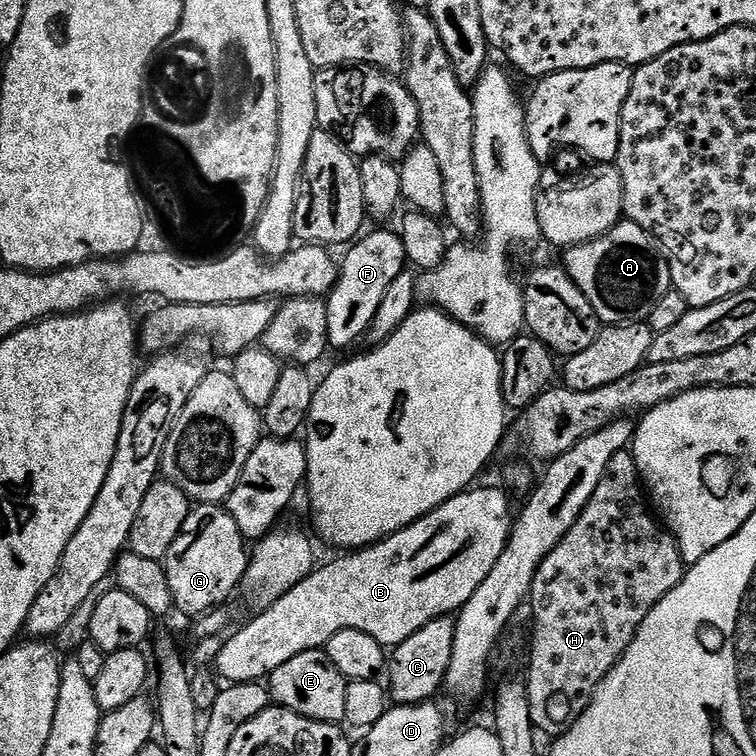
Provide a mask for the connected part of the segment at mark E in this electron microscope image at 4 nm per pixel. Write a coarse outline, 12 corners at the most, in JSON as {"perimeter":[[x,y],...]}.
{"perimeter":[[327,651],[297,654],[267,677],[281,708],[337,726],[348,681]]}

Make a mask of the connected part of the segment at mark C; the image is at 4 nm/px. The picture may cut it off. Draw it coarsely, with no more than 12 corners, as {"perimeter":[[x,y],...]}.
{"perimeter":[[452,616],[426,622],[391,649],[396,704],[427,704],[454,654]]}

